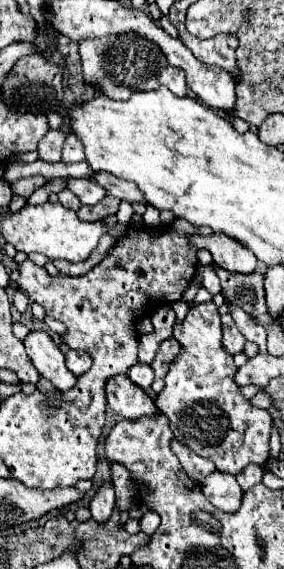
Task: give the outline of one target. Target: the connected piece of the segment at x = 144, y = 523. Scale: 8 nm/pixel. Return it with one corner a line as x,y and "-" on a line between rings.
145,512
143,518
141,518
141,530
147,532
149,536
153,536
153,534
157,532
159,524
161,524
161,518
159,518
159,514
155,514
155,512

